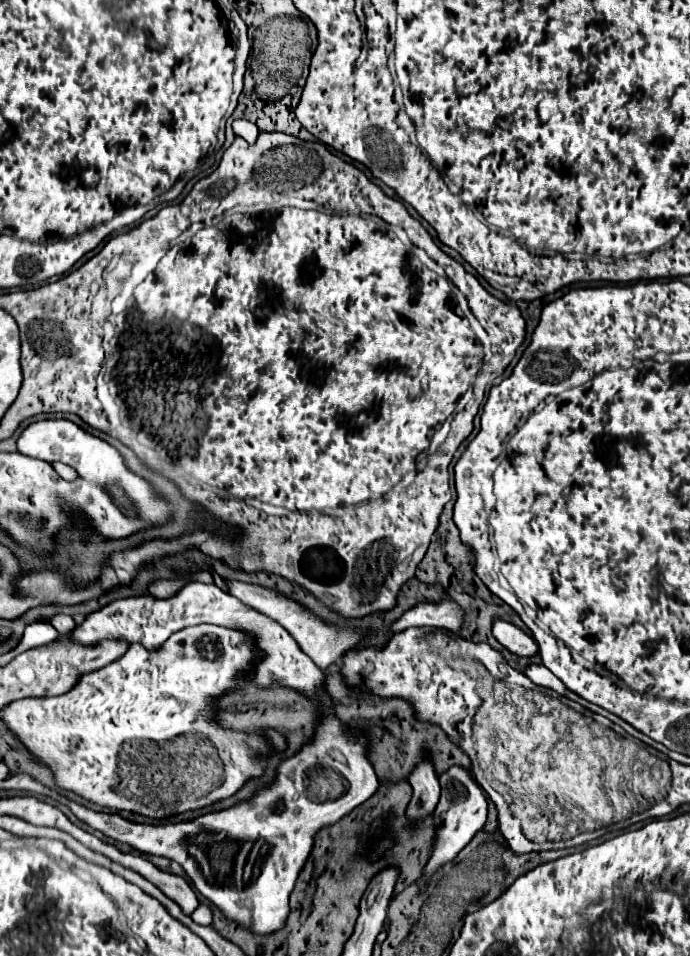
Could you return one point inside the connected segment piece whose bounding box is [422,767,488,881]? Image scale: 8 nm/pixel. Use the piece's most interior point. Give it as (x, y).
(461, 813)

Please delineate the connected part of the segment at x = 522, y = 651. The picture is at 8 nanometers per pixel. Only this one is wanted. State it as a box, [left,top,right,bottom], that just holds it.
[492,619,538,657]

